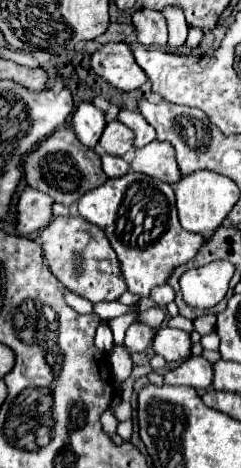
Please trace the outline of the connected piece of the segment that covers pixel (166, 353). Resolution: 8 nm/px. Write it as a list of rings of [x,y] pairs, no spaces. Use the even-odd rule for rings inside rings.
[[[161,325],[153,339],[153,349],[157,355],[165,357],[167,361],[183,361],[191,355],[189,333],[173,329],[169,325]]]

